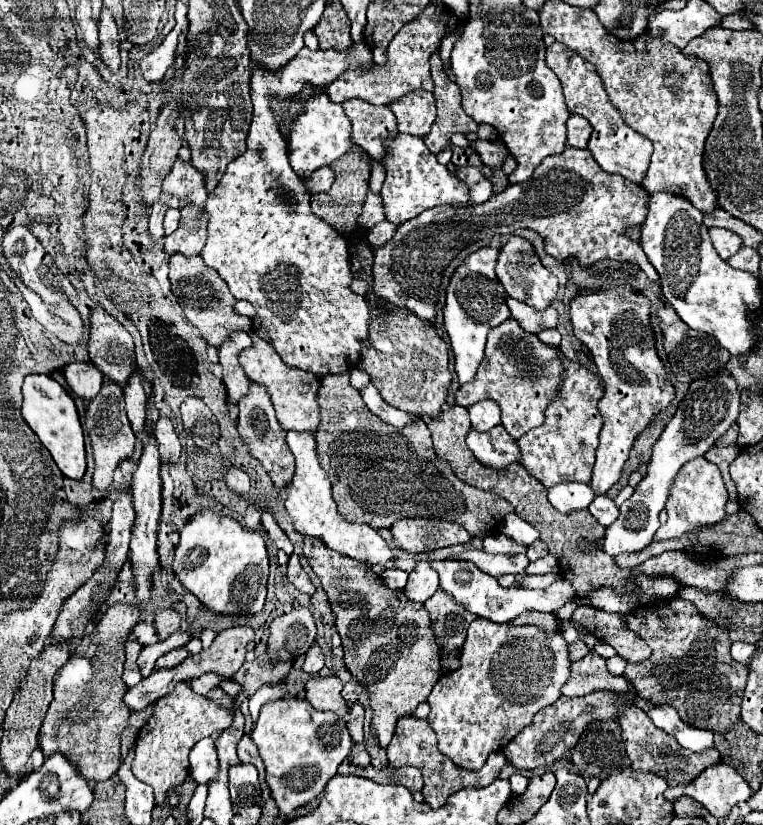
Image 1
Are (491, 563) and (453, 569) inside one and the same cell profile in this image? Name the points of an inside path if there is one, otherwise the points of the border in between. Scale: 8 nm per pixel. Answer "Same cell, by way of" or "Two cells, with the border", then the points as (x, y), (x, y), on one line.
Two cells, with the border (454, 559), (473, 562), (479, 570), (497, 579)

